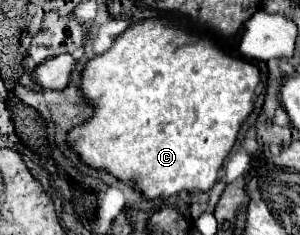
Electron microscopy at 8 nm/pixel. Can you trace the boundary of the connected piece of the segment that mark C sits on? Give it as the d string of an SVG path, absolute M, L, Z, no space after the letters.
M146 18L132 22L114 46L92 58L82 74L82 92L96 106L96 114L68 134L68 142L80 158L104 168L118 180L134 182L146 198L176 196L182 190L210 190L224 158L230 154L242 122L254 110L254 92L260 84L260 68L224 52L214 36L192 30L188 22L172 18Z

